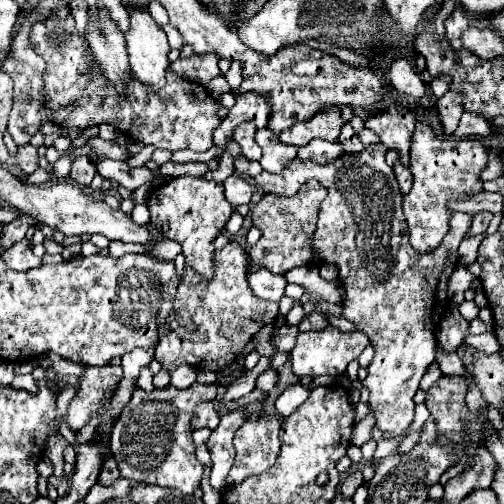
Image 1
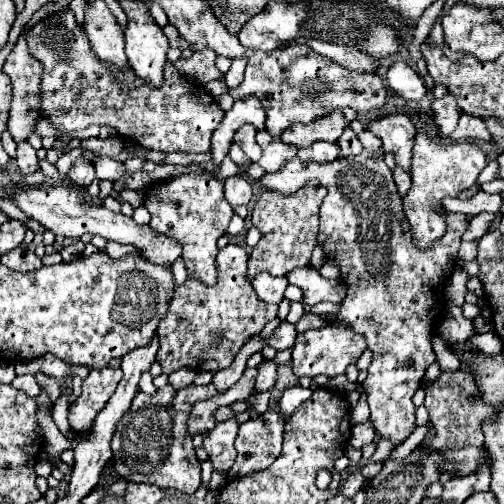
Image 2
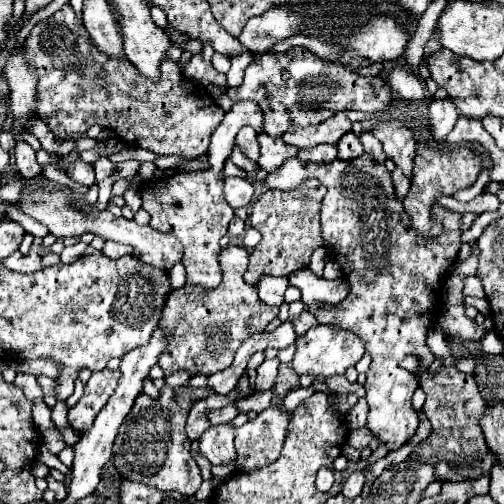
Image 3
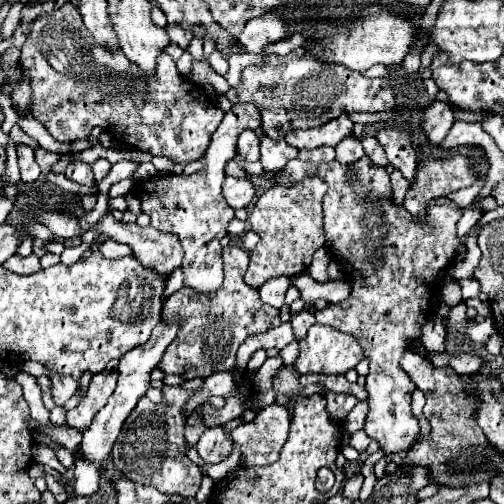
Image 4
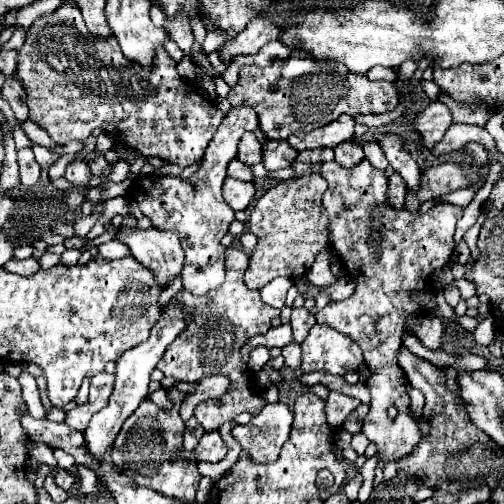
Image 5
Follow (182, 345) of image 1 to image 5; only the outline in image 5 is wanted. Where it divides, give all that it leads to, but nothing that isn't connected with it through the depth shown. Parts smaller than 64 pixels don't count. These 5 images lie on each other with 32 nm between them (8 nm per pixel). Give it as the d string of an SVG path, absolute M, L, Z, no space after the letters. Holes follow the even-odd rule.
M230 246L226 248L226 280L216 292L210 292L208 296L192 296L192 292L180 290L176 294L176 300L184 312L186 328L166 348L158 370L162 370L164 376L174 376L182 382L196 382L212 374L226 374L232 380L230 390L222 396L222 406L216 406L214 400L196 406L194 416L204 430L216 430L224 422L232 422L242 412L250 412L256 416L266 404L260 394L256 394L256 388L250 386L252 378L246 366L240 364L240 348L250 336L268 332L272 318L280 316L280 310L266 306L260 300L258 290L250 290L244 284L242 278L248 266L248 254L236 246Z

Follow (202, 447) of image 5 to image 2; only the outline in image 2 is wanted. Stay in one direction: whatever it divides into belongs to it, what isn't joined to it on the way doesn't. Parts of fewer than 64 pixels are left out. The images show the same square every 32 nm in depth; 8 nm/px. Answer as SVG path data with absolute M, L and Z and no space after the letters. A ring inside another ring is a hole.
M236 416L218 422L214 430L210 430L210 434L204 438L204 448L214 464L214 472L212 472L212 480L210 486L212 488L224 488L226 486L226 472L232 468L234 458L236 458L236 448L234 448L234 436L238 432L238 420Z

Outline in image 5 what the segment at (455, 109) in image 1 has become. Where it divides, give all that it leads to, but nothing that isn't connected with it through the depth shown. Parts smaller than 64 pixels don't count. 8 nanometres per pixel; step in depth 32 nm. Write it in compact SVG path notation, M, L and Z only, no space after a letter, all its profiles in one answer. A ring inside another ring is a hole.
M436 100L422 114L418 114L414 126L422 134L424 146L434 148L444 138L444 134L450 128L450 124L452 124L450 108Z

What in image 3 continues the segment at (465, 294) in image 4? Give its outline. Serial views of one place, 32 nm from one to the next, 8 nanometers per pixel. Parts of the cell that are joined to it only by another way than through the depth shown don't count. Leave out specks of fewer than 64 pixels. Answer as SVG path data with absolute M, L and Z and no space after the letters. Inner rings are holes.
M469 276L465 280L465 287L463 290L464 296L473 296L477 298L486 298L486 294L483 290L482 284L478 277Z

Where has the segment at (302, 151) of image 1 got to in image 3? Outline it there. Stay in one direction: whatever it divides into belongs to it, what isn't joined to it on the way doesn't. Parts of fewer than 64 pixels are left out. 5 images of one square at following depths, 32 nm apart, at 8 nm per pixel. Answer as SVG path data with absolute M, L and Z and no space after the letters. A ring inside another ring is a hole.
M318 144L314 148L302 148L298 150L300 160L310 160L310 162L332 162L336 160L338 148L332 144Z

